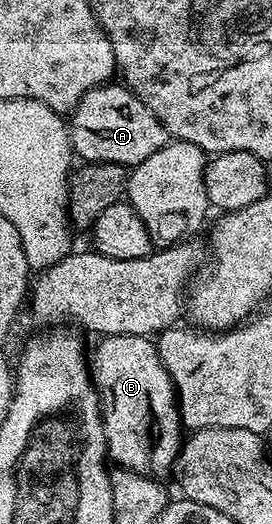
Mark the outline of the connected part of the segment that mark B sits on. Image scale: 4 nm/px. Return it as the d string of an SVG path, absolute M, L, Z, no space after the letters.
M106 335L97 343L100 344L97 345L96 352L91 352L90 355L90 370L94 376L96 392L100 394L100 413L104 417L104 432L108 442L108 459L116 467L125 467L127 471L133 471L139 475L163 476L163 471L168 471L171 467L173 470L180 458L182 446L182 434L180 435L180 431L182 432L182 424L180 422L180 409L176 402L176 386L172 384L170 373L166 373L166 369L162 365L160 354L156 352L156 344L146 335Z

